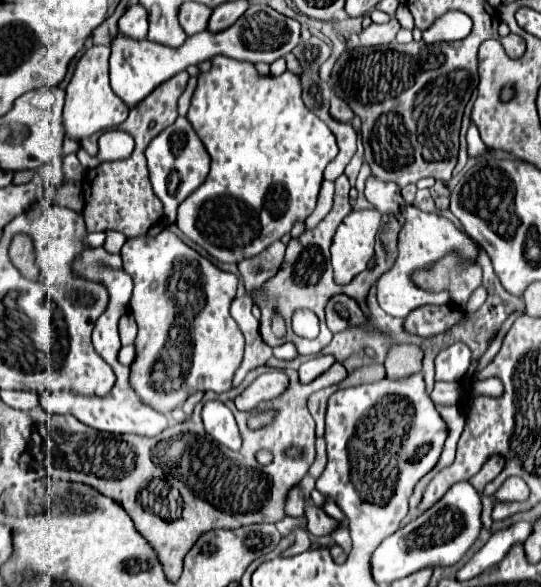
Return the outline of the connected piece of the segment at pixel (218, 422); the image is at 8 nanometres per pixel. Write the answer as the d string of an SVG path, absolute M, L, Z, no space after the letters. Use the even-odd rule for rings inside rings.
M218 400L206 402L202 410L202 420L204 420L204 428L208 430L208 434L220 444L232 450L238 450L242 446L242 434L238 430L236 418L226 404Z

